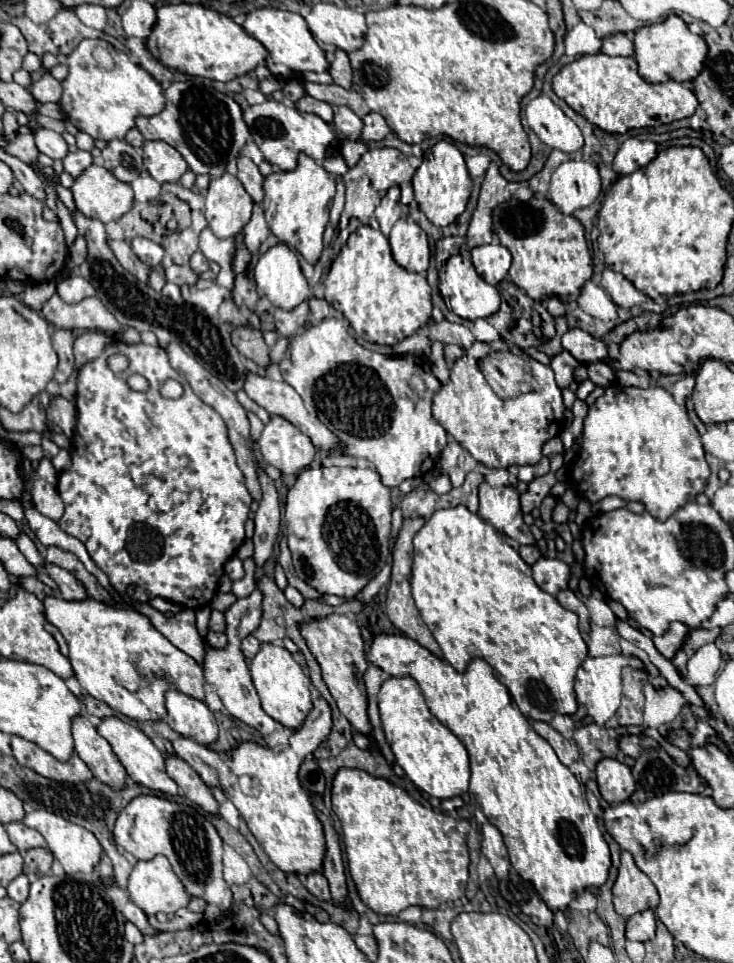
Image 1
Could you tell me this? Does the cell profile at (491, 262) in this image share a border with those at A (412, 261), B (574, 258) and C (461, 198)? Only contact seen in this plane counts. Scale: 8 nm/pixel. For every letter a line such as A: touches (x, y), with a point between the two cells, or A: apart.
A: apart
B: touches (511, 257)
C: apart

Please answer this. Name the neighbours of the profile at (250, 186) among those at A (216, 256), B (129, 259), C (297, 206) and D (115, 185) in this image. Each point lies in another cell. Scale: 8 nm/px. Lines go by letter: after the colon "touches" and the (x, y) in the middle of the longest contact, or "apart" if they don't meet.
A: apart
B: apart
C: touches (262, 190)
D: apart

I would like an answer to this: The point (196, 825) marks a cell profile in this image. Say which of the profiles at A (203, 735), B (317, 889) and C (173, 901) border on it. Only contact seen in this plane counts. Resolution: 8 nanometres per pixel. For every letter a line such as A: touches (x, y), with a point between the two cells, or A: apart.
A: apart
B: apart
C: touches (172, 868)

